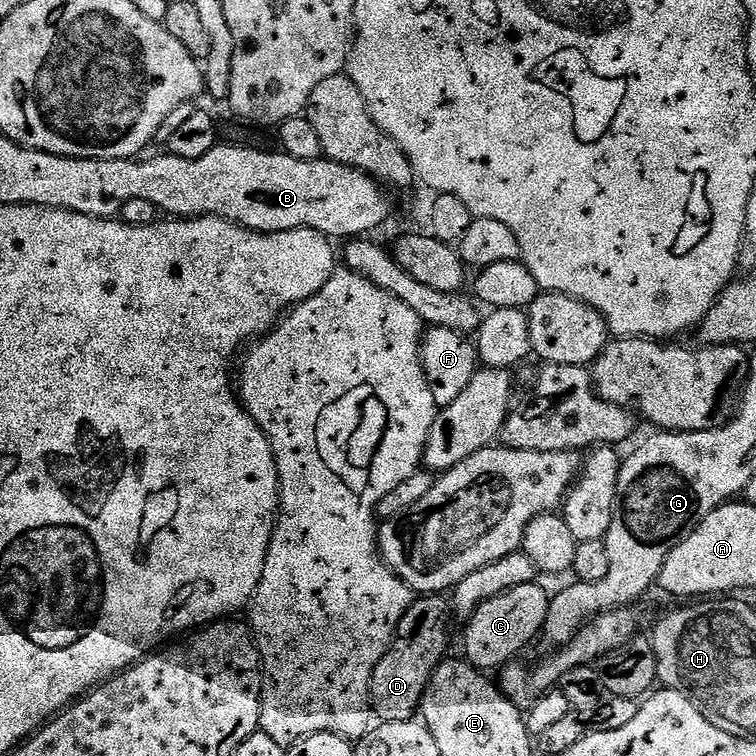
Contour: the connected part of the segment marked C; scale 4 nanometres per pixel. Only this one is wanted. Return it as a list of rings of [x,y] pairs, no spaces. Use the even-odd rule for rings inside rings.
[[[540,582],[523,584],[501,596],[490,598],[473,616],[467,617],[468,629],[464,632],[464,652],[467,663],[474,668],[503,669],[504,665],[515,661],[516,656],[535,636],[539,637],[544,631],[546,614],[548,613],[549,593],[544,593]]]

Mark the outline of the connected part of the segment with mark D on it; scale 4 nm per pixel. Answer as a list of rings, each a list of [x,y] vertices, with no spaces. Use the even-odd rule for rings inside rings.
[[[424,594],[413,599],[406,614],[402,614],[402,622],[398,622],[392,644],[372,671],[368,695],[377,721],[385,724],[406,722],[419,713],[424,692],[432,681],[432,673],[449,655],[448,639],[452,636],[452,620],[454,613],[447,595]]]

